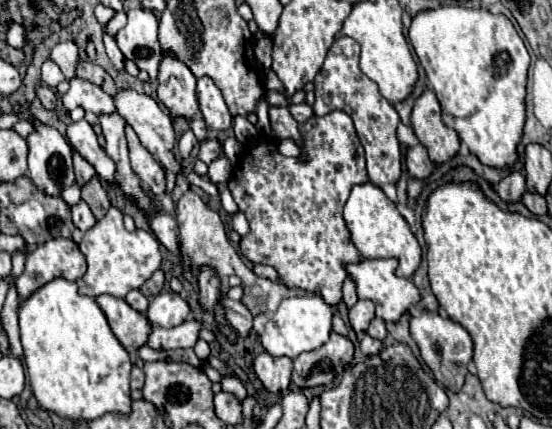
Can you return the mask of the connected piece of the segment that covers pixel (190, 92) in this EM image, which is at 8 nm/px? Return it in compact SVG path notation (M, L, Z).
M163 54L159 66L157 96L171 114L191 120L199 112L195 84L197 78L179 58L173 58L173 54Z

